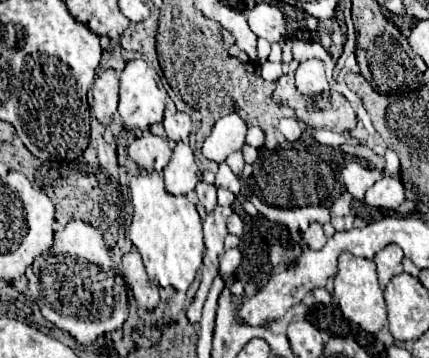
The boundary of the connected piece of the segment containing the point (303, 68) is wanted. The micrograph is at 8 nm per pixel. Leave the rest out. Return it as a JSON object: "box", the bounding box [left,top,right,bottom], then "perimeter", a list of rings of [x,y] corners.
{"box":[294,59,328,95],"perimeter":[[[308,59],[300,63],[294,75],[296,75],[296,89],[302,95],[316,95],[328,91],[324,63],[318,59]]]}

